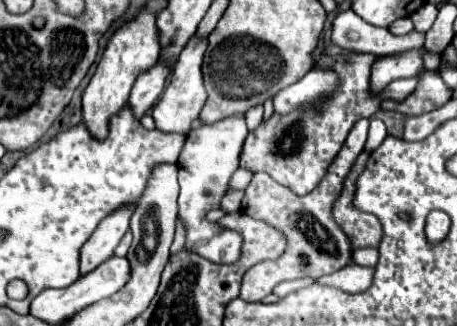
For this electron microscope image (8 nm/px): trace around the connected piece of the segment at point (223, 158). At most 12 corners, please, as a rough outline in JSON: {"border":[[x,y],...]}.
{"border":[[235,114],[191,130],[179,154],[185,248],[219,264],[241,238],[207,222],[247,136]]}

